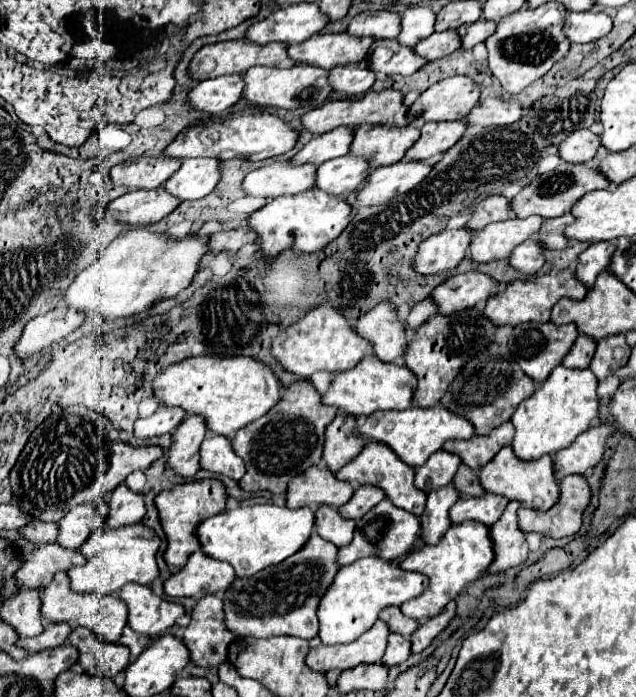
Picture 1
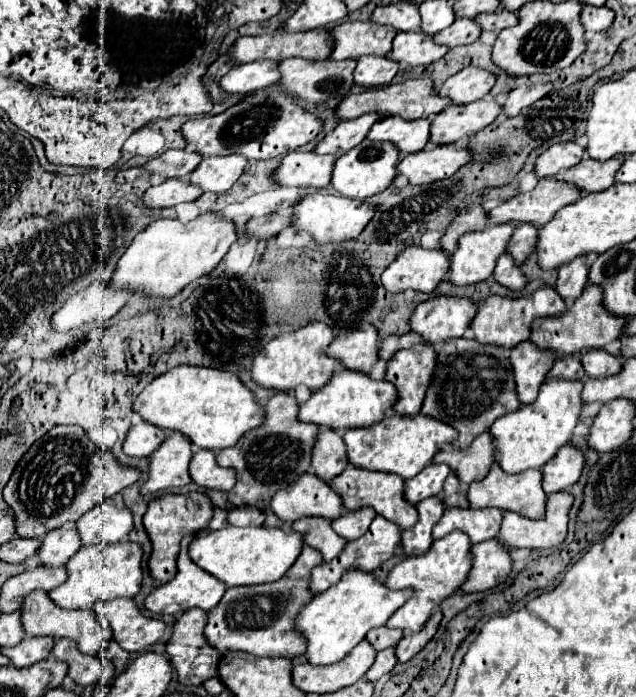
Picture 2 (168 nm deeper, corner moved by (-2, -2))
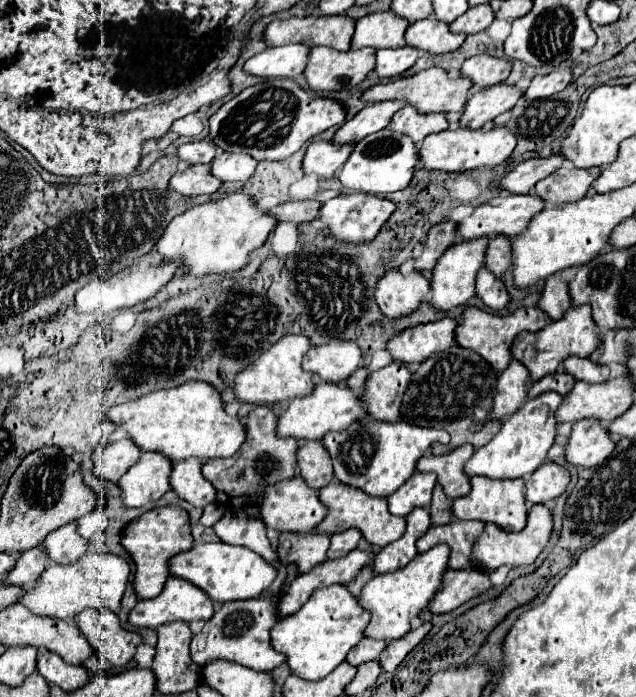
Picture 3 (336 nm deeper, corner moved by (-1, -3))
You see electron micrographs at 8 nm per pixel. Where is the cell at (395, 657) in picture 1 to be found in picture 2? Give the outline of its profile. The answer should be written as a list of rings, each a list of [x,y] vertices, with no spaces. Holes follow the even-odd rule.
[[[394,647],[382,649],[382,651],[378,651],[378,655],[376,655],[376,661],[374,661],[374,665],[368,669],[368,673],[364,675],[364,679],[378,681],[378,679],[380,679],[384,673],[392,671],[396,663],[398,663],[398,659],[396,659],[396,653],[394,653]]]

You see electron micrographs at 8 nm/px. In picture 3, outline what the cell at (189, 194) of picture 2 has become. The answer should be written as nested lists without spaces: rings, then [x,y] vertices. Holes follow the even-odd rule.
[[[193,164],[181,174],[175,174],[169,182],[171,190],[183,196],[199,196],[199,194],[213,194],[223,184],[219,178],[211,176],[209,164]]]

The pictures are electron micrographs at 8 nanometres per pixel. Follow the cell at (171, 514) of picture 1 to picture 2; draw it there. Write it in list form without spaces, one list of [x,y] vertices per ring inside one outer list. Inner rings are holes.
[[[196,493],[196,503],[200,507],[198,513],[186,513],[186,495],[162,495],[154,501],[150,501],[150,505],[148,505],[148,511],[144,515],[144,527],[146,527],[146,531],[152,539],[152,545],[154,545],[148,567],[150,567],[152,577],[160,583],[166,583],[176,575],[176,559],[178,559],[178,553],[180,553],[182,539],[186,535],[194,535],[194,533],[206,529],[210,519],[212,519],[214,507],[212,507],[208,495]]]

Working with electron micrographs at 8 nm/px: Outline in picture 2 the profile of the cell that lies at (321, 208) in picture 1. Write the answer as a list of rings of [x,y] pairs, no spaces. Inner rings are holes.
[[[314,193],[314,195],[304,195],[296,205],[294,205],[294,213],[292,213],[292,225],[298,233],[306,231],[314,237],[314,243],[318,245],[328,245],[328,243],[340,243],[346,239],[354,239],[362,233],[362,229],[366,227],[366,223],[372,219],[374,215],[374,207],[358,201],[358,199],[348,199],[348,197],[340,197],[340,195],[322,195],[322,193]]]

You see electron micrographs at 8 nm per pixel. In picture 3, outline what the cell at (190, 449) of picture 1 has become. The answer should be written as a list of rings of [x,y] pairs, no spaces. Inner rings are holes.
[[[143,452],[117,482],[121,488],[121,504],[125,508],[139,508],[147,502],[159,500],[167,490],[171,490],[171,468],[173,464],[165,456],[157,452]]]

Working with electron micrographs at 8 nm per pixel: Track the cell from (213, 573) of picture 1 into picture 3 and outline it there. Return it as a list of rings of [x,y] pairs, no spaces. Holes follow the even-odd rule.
[[[169,578],[159,596],[151,598],[151,600],[139,600],[137,602],[137,606],[129,612],[127,622],[133,628],[151,628],[151,630],[155,630],[161,624],[169,624],[169,622],[177,622],[177,620],[189,624],[189,622],[195,622],[195,620],[209,620],[211,616],[213,616],[213,604],[211,604],[209,596],[205,596],[205,592],[201,592],[193,584],[187,584],[185,580]]]

